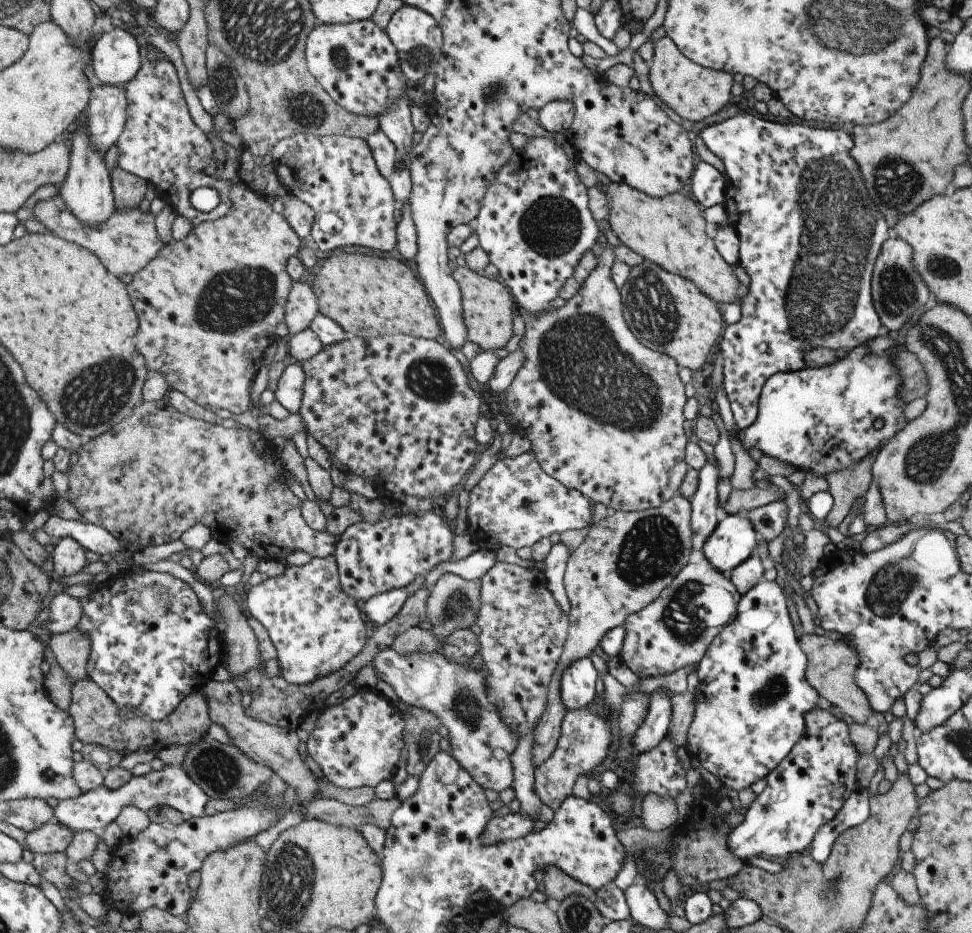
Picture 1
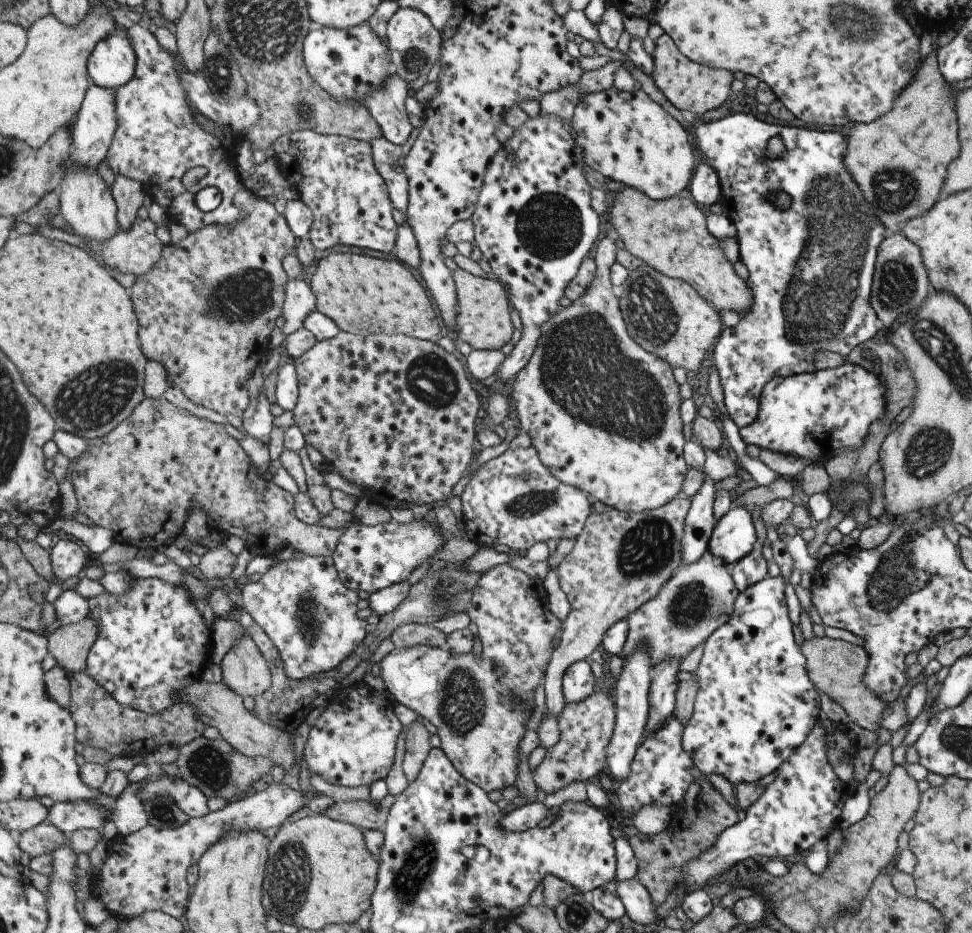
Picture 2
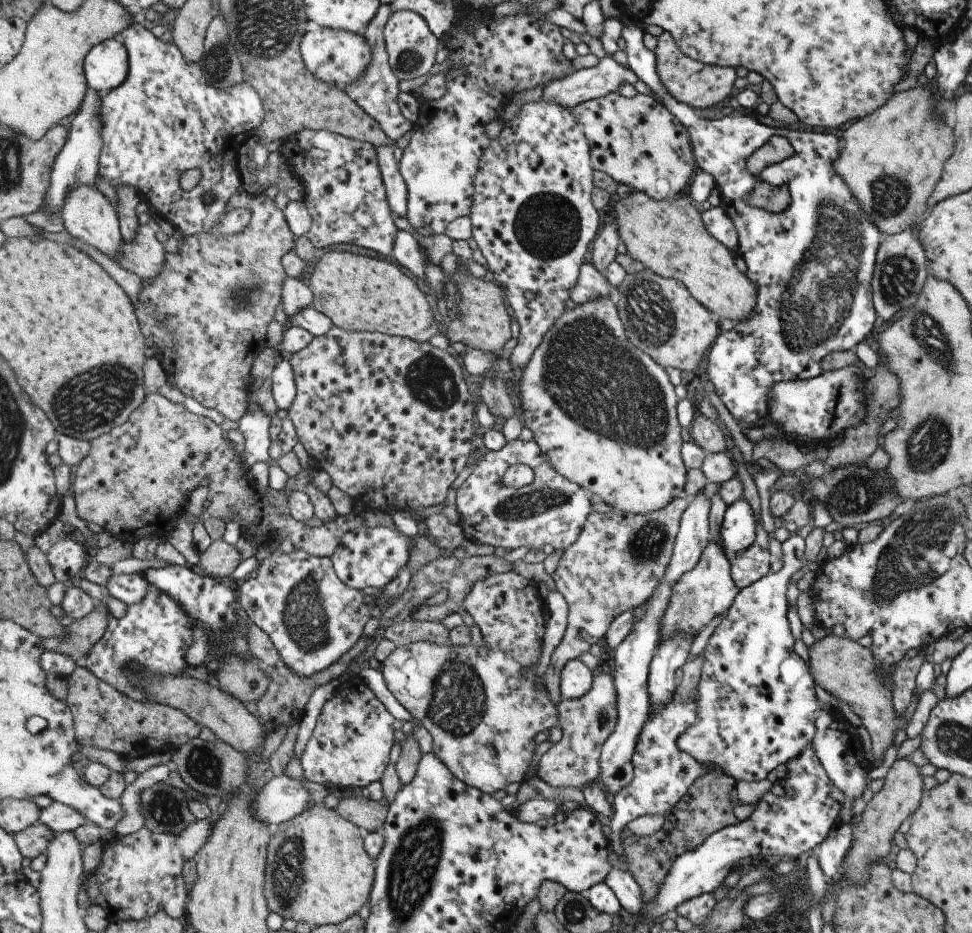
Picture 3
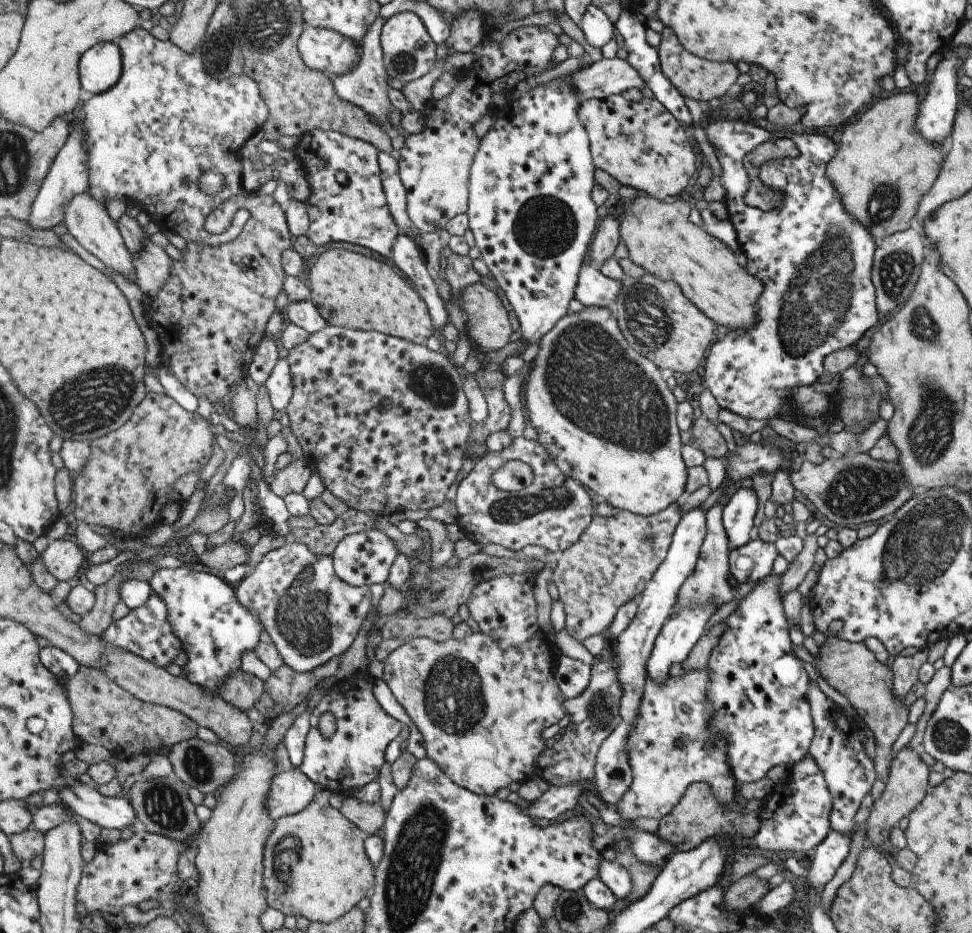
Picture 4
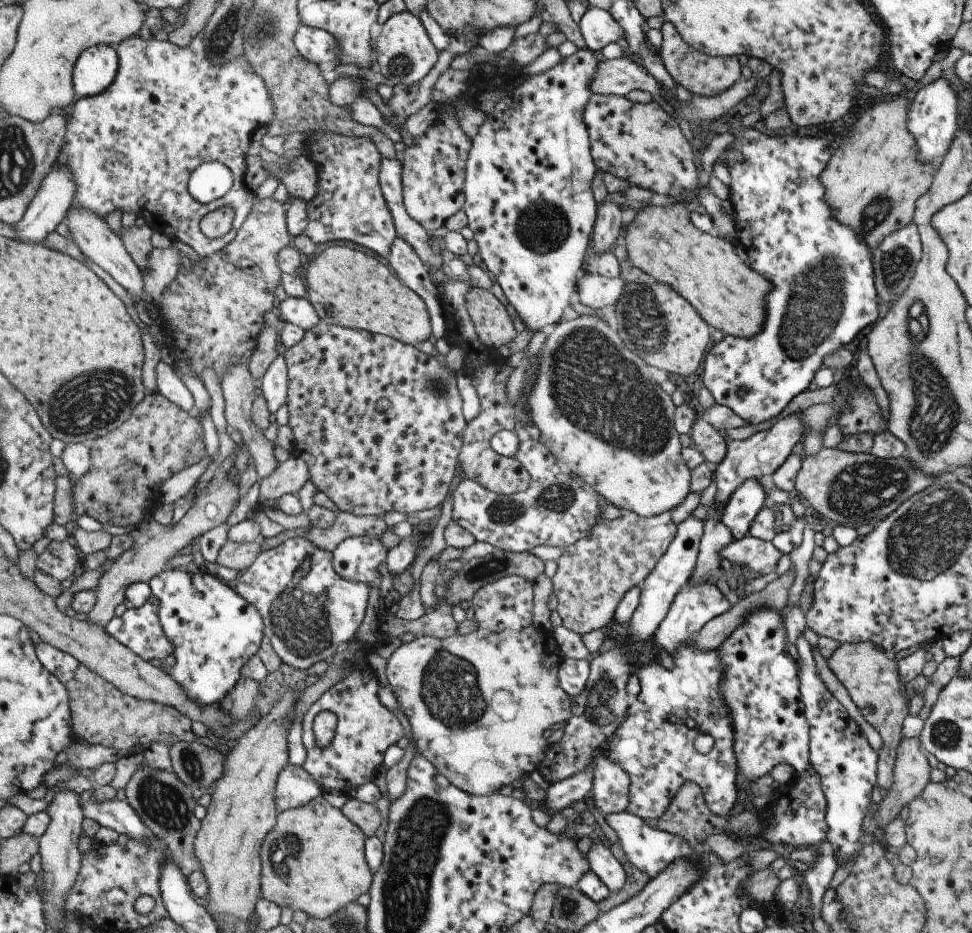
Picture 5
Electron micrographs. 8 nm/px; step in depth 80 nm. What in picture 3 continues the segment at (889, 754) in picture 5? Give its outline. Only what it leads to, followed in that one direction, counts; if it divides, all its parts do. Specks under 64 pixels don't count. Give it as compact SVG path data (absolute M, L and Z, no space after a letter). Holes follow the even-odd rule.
M826 634L807 648L807 652L808 669L814 684L837 700L843 700L853 710L870 736L874 759L883 760L883 753L892 744L893 731L901 726L904 716L897 717L894 713L892 692L882 684L880 678L883 676L873 662L871 651L851 639Z

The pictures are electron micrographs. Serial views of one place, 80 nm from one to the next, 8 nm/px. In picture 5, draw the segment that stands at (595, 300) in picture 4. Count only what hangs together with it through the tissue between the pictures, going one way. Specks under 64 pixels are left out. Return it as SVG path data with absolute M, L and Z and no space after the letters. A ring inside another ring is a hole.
M584 273L576 280L574 300L589 308L601 309L615 304L625 286L619 277L610 279L597 273Z

